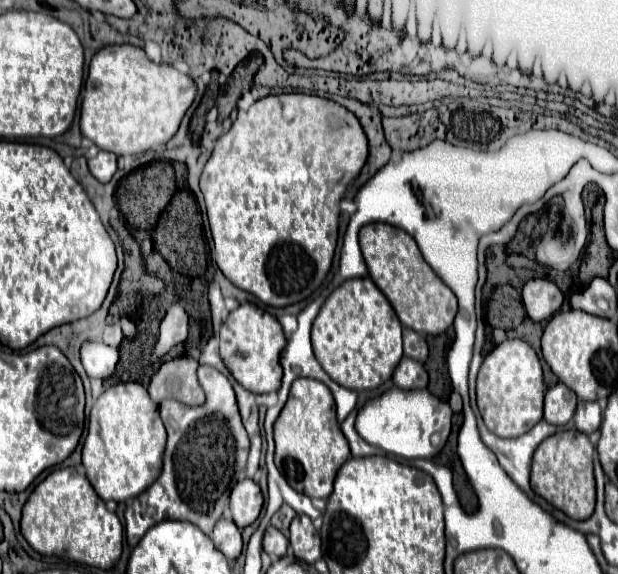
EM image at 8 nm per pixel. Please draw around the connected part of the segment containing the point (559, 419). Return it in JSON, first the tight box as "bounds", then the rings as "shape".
{"bounds":[543,383,577,427],"shape":[[[557,383],[545,393],[543,419],[551,425],[559,425],[559,427],[567,425],[575,413],[575,407],[577,407],[577,395],[567,385]]]}

